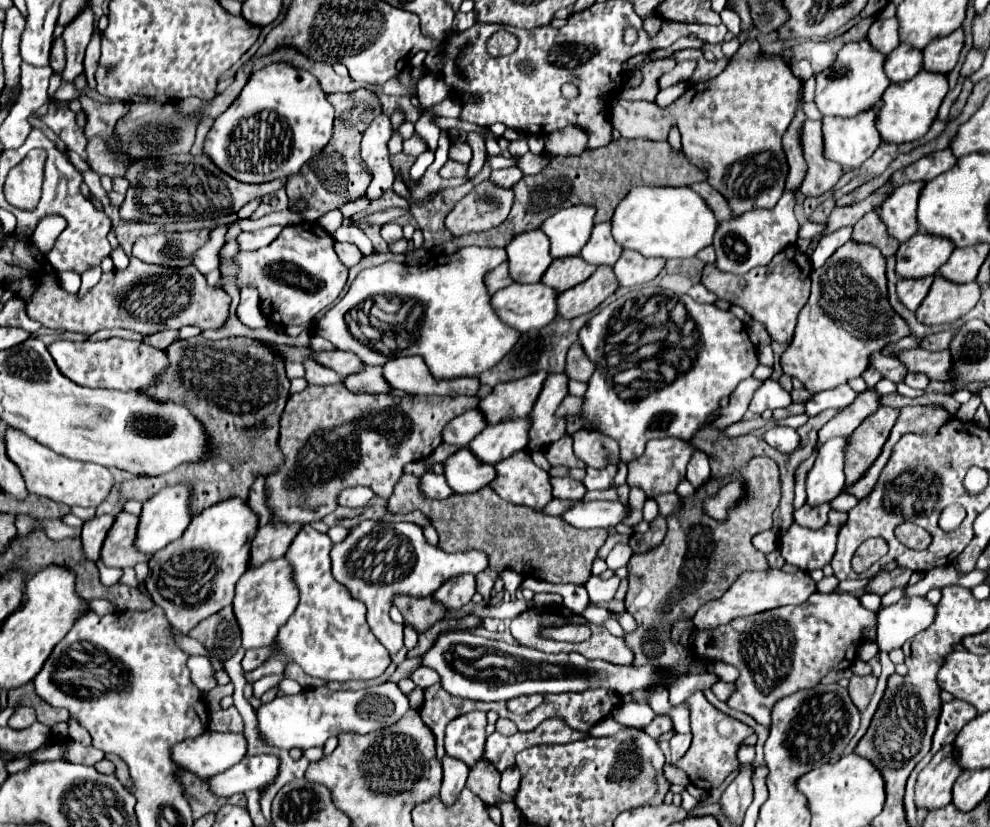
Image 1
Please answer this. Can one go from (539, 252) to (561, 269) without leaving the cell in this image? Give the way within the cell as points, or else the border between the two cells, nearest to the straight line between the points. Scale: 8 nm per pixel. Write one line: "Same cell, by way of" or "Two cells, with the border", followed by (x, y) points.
Two cells, with the border (541, 281), (542, 277), (545, 275), (545, 272), (547, 271), (547, 268), (549, 268), (549, 266), (553, 263), (554, 259)

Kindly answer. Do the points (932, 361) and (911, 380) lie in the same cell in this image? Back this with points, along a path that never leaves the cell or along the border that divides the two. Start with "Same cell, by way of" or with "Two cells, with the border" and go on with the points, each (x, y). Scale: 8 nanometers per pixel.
Two cells, with the border (908, 372), (926, 374), (930, 378), (930, 380)

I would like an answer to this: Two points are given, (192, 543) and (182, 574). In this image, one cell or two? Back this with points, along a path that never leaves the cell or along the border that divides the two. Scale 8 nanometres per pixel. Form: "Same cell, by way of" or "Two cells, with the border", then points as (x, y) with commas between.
Same cell, by way of (188, 557)

